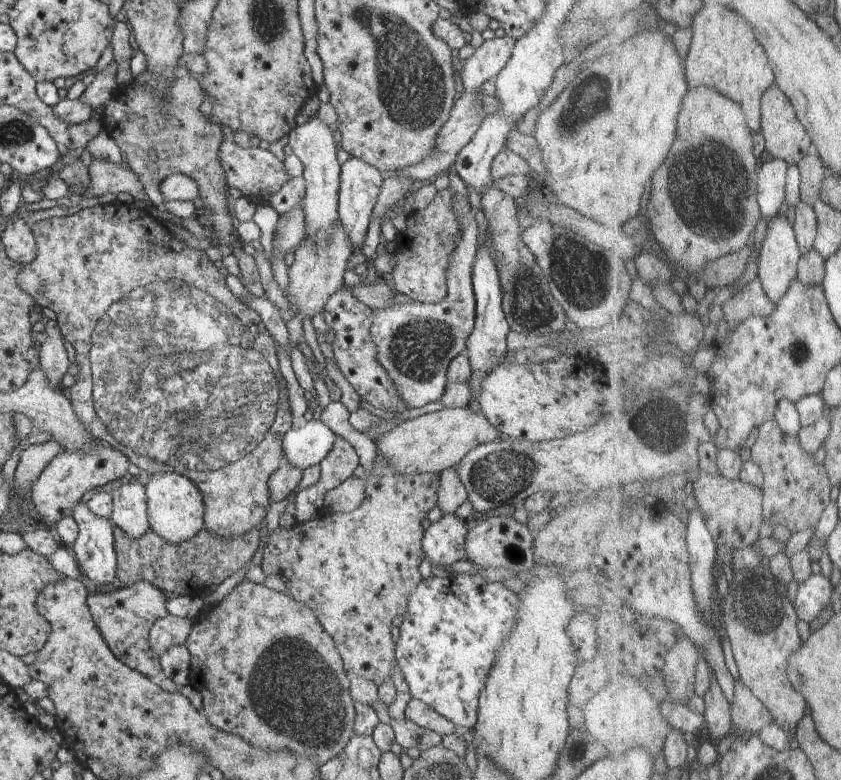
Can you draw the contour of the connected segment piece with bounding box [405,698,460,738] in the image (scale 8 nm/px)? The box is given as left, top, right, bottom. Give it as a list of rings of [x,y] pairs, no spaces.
[[[412,698],[408,702],[405,715],[407,720],[414,722],[420,728],[436,732],[441,738],[444,735],[460,733],[460,730],[452,722],[449,722],[448,718],[444,718],[428,706],[426,702],[421,702],[416,698]]]

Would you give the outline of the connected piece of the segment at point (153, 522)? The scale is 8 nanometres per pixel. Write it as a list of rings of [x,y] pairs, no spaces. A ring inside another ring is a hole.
[[[156,472],[149,476],[145,487],[149,529],[171,544],[191,540],[204,527],[206,506],[196,484],[185,475],[173,472]]]

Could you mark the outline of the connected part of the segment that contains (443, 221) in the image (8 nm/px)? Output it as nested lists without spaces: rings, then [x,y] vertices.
[[[452,188],[440,190],[424,210],[410,211],[404,218],[405,229],[395,239],[397,258],[392,270],[394,291],[414,301],[435,304],[447,296],[448,264],[458,242],[462,240],[460,222],[454,211]]]

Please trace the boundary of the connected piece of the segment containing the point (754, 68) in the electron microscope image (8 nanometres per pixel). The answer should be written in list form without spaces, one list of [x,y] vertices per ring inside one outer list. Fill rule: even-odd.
[[[710,4],[706,6],[698,18],[696,18],[696,40],[690,52],[690,62],[688,62],[688,72],[690,72],[690,82],[692,86],[712,86],[718,88],[722,94],[728,94],[732,100],[740,102],[745,110],[748,110],[747,117],[752,118],[752,129],[755,132],[763,132],[762,128],[762,100],[766,92],[776,84],[776,72],[772,68],[770,56],[764,48],[764,44],[758,40],[754,28],[736,12],[722,4]]]

